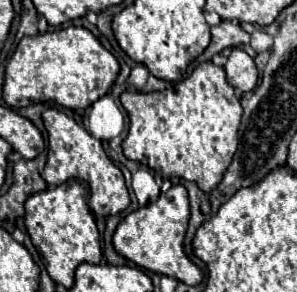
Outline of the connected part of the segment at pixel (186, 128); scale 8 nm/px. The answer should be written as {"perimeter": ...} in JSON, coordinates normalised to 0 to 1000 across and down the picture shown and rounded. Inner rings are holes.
{"perimeter":[[[677,216],[630,271],[576,284],[556,312],[421,312],[401,339],[434,394],[434,455],[407,490],[428,545],[502,572],[535,606],[650,620],[690,661],[737,634],[798,517],[798,442],[818,394],[751,229]]]}

